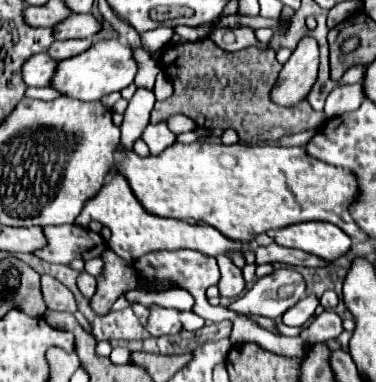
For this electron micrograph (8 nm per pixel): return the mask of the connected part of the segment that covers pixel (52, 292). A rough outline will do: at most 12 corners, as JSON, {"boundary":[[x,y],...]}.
{"boundary":[[43,275],[47,309],[77,311],[73,293],[55,277]]}

